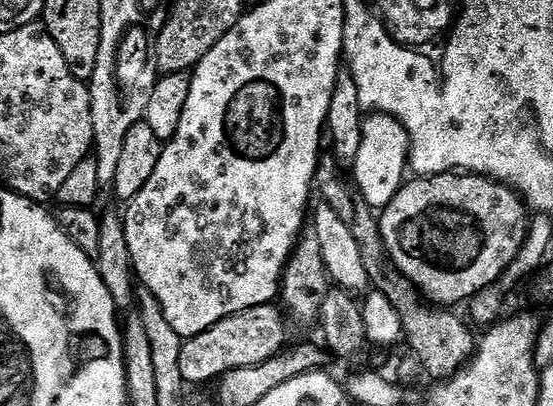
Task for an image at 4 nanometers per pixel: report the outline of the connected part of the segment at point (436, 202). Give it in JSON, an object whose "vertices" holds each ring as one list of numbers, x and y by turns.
{"vertices":[[446,173,413,178,380,212,381,241,397,270,420,289,426,300,449,309,457,305,453,303,472,300,473,296,500,280,505,268,515,261,525,246,531,226,531,211,513,188,483,175]]}

